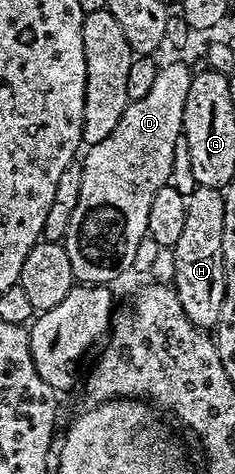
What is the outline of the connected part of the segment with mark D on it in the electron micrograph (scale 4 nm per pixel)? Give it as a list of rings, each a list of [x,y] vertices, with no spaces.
[[[171,53],[158,62],[158,67],[150,89],[138,99],[129,98],[113,131],[99,141],[90,142],[89,148],[82,154],[83,194],[81,203],[77,203],[77,212],[73,214],[65,244],[69,255],[73,255],[77,271],[84,278],[115,277],[132,264],[138,243],[147,235],[149,206],[153,204],[157,191],[172,184],[173,155],[177,151],[177,143],[185,137],[185,107],[189,103],[189,94],[193,92],[193,83],[197,83],[200,73],[196,70],[195,57],[187,53]]]

